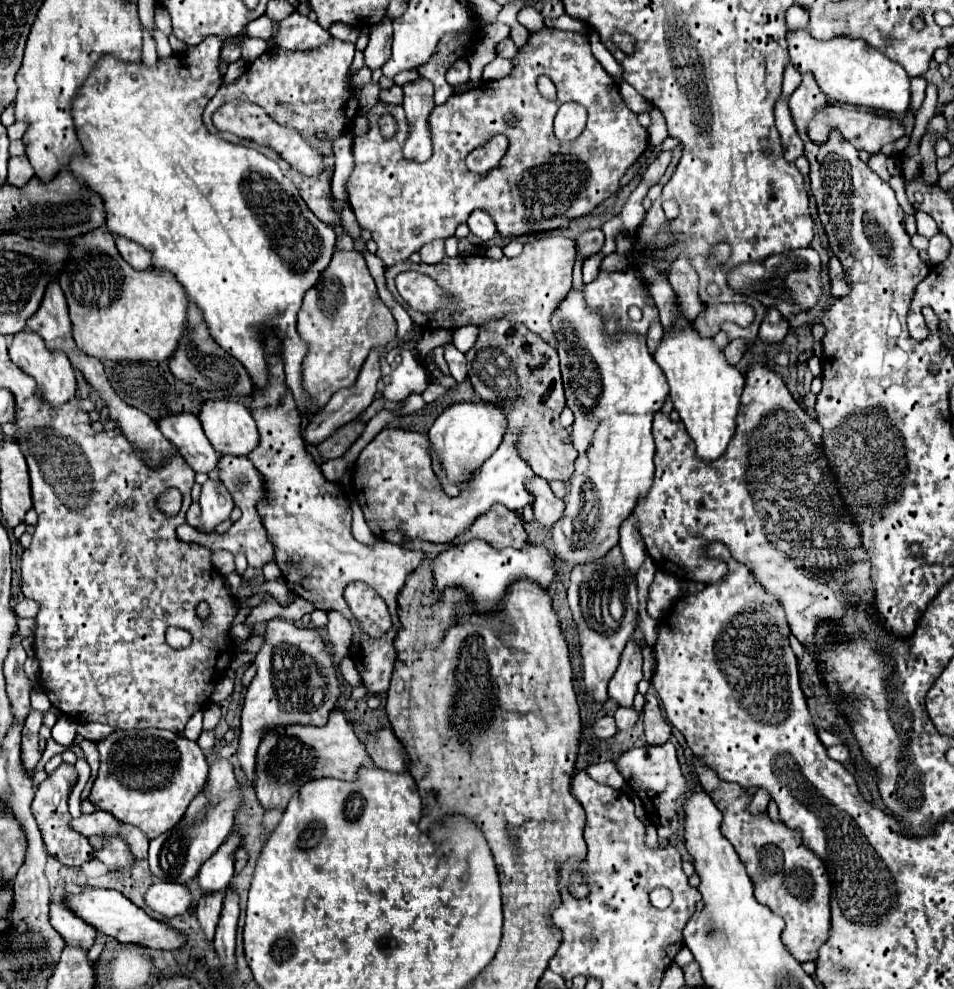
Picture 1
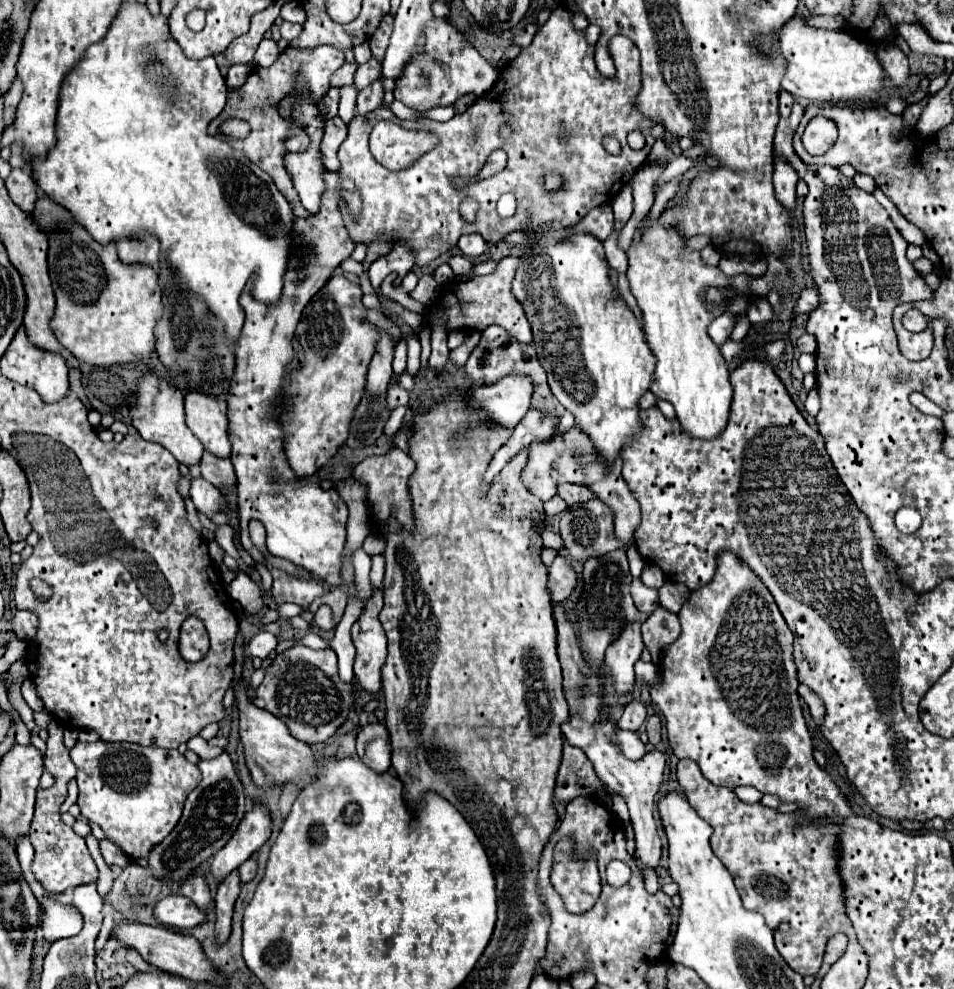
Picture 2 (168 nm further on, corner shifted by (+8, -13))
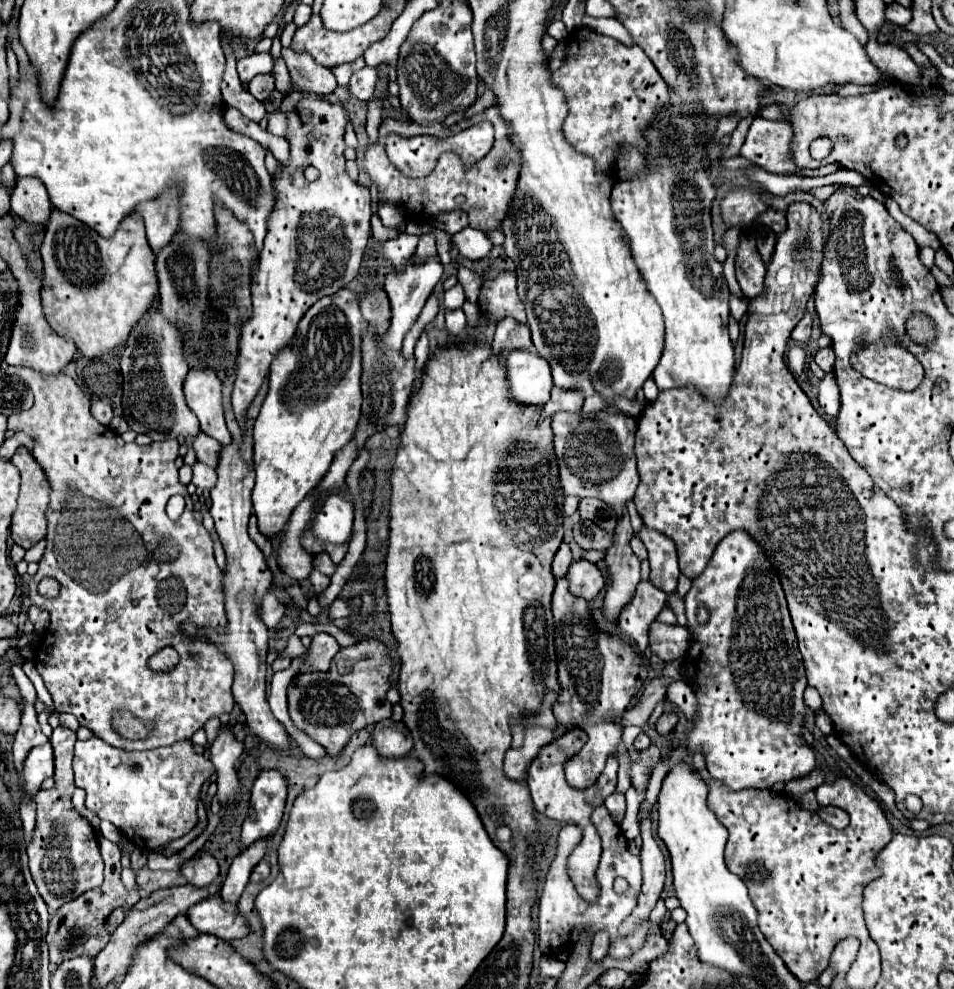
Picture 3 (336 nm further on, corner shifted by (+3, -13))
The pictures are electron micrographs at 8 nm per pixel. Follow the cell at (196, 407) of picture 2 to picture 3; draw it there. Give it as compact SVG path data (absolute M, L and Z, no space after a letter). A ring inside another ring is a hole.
M191 369L185 377L185 397L189 409L197 415L201 431L221 445L231 441L221 403L221 381L213 369Z

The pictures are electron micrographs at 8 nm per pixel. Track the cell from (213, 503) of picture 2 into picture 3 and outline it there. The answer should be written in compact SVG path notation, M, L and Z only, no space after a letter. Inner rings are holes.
M195 463L193 465L193 485L201 491L209 491L217 481L217 473L215 469L211 469L209 465L203 465L203 463Z

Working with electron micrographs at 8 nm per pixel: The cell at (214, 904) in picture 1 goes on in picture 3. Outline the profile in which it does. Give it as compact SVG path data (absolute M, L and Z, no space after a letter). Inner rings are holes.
M199 853L199 855L191 857L191 859L187 859L181 865L179 871L187 877L187 881L191 885L195 885L195 887L207 887L219 875L219 865L217 865L213 855Z

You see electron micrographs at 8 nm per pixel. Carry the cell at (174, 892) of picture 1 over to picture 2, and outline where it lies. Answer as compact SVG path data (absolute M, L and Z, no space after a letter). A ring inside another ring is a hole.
M176 893L160 899L154 905L154 919L174 929L190 929L200 925L206 915L196 905L192 905L190 899Z

